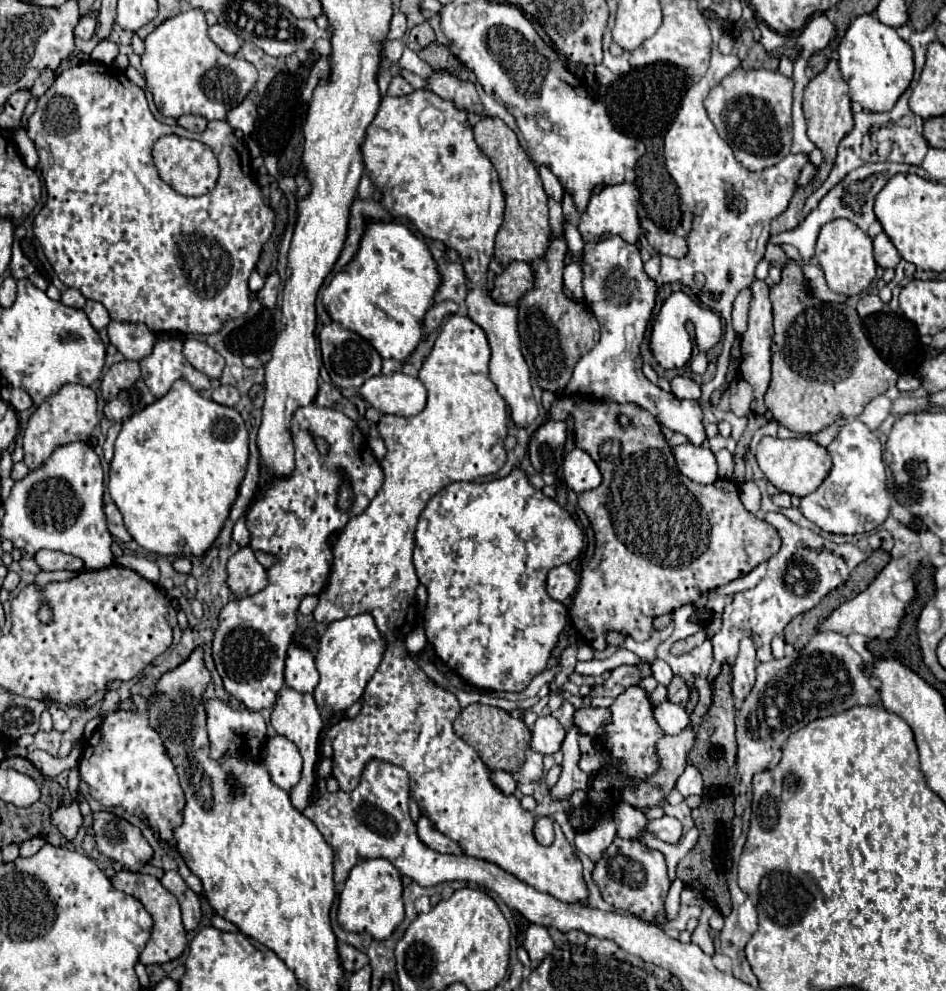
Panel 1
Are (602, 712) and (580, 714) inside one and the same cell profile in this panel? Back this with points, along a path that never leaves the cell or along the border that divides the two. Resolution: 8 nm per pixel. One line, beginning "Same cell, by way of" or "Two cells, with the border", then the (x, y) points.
Same cell, by way of (591, 713)

